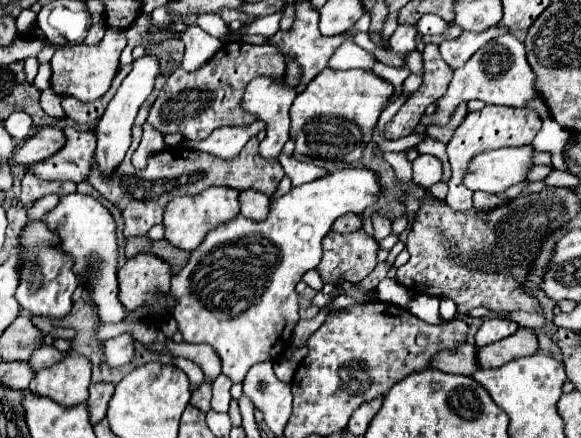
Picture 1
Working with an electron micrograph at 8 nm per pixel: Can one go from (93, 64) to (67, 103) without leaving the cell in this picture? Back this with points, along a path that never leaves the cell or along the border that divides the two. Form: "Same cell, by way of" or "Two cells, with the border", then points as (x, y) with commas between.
Two cells, with the border (62, 96), (73, 96), (81, 102), (94, 102), (94, 100), (102, 98), (108, 92), (112, 85), (112, 80), (120, 69)

